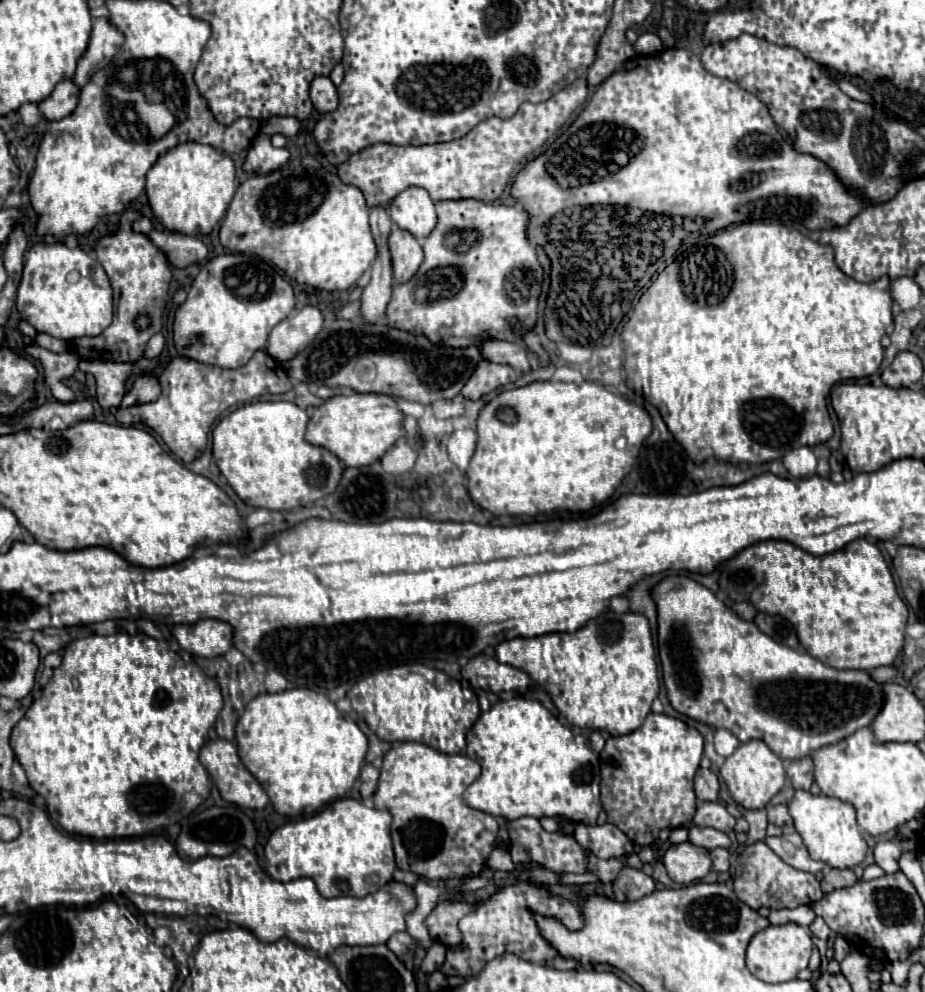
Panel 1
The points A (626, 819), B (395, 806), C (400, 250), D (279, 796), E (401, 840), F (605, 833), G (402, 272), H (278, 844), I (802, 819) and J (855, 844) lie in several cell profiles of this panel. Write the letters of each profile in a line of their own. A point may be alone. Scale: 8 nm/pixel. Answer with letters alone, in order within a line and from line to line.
A
B E
C G
D
F
H
I J

